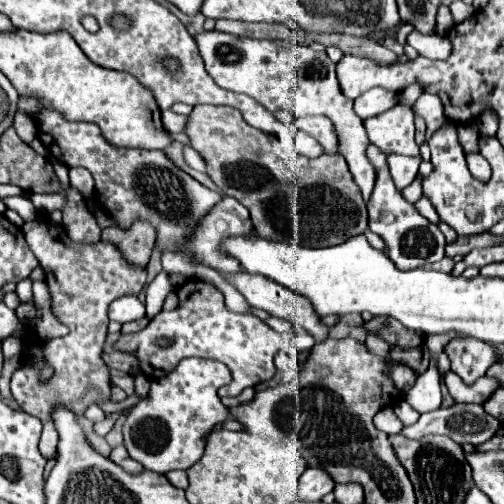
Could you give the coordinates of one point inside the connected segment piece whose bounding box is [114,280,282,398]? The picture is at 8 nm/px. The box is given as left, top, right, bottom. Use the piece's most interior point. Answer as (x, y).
(201, 326)

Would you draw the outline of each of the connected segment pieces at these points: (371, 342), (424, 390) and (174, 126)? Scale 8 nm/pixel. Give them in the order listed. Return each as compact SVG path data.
M374 332L368 334L368 338L366 338L366 346L368 346L368 350L374 352L374 354L386 354L388 348L390 348L390 346L384 344L384 340L380 340L380 336L376 336Z
M436 354L430 356L430 368L424 372L424 376L418 376L416 384L408 390L406 402L420 414L440 408L442 394L440 394L440 376L436 368Z
M164 110L162 112L162 122L164 122L164 128L168 132L184 132L184 126L186 126L186 116L180 116L180 114L174 114L172 110Z

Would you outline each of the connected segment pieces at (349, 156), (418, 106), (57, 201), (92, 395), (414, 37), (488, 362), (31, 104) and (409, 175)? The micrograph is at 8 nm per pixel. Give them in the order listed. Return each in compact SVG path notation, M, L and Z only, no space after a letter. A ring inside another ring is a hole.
M218 30L200 32L194 38L208 74L220 88L252 96L284 124L292 124L296 120L294 110L304 110L304 116L330 118L338 132L338 152L346 158L364 200L370 198L376 184L376 168L366 156L370 140L362 118L352 108L354 100L344 98L336 78L336 64L326 56L326 52L316 52L308 46L282 40L238 38Z
M422 94L412 108L414 108L414 112L418 116L422 116L426 120L426 126L428 126L426 142L428 142L428 138L446 122L446 116L444 116L444 110L442 110L442 102L440 102L438 96Z
M62 192L60 194L52 194L52 196L48 196L48 194L30 194L28 200L36 206L38 212L52 212L54 208L60 210L64 206L64 198L62 196L64 196Z
M38 216L24 222L22 232L30 250L44 268L54 314L70 330L62 338L40 342L44 360L26 356L24 366L14 372L10 382L12 396L20 410L42 420L40 452L44 458L52 458L58 444L58 434L50 416L52 408L62 404L74 410L76 416L82 416L84 408L96 400L110 400L110 372L100 358L108 330L108 306L120 296L138 294L146 284L146 268L130 264L112 242L72 242L66 230L54 224L48 216ZM40 364L50 364L54 368L54 376L48 382L40 382L38 378Z
M412 32L406 36L406 42L418 50L422 56L428 58L446 58L450 56L450 44L446 42L446 36L440 34L422 34L422 32Z
M454 338L444 346L444 352L452 362L452 372L466 384L474 384L500 358L490 344L476 338Z
M20 98L18 110L34 118L38 124L40 140L50 148L52 156L64 162L68 168L84 166L96 182L96 200L104 212L108 212L120 228L130 228L136 218L148 220L158 232L158 246L162 250L182 250L192 228L202 216L220 202L220 194L204 188L200 182L178 170L162 150L124 150L108 144L100 128L90 122L68 122L58 112L40 108L36 100Z
M390 154L386 158L386 162L388 162L388 170L394 178L396 188L402 190L404 186L412 184L412 180L416 178L422 158L408 158L408 156L400 156L400 154Z

